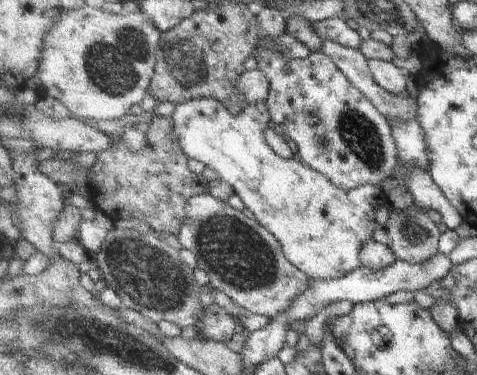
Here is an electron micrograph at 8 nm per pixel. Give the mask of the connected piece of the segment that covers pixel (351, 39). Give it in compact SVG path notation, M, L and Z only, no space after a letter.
M329 18L323 21L311 20L311 23L323 42L329 39L329 41L335 41L335 43L352 51L358 51L363 43L361 35L356 30L351 29L344 18Z

